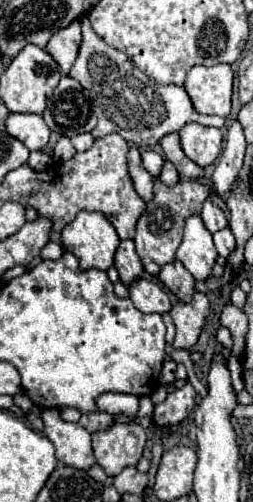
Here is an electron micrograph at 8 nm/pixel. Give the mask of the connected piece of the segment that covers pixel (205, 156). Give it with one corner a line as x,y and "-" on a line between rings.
187,124
179,130
181,146
187,158
191,158
199,166
213,164
223,146
223,134
219,128
209,128
201,124

